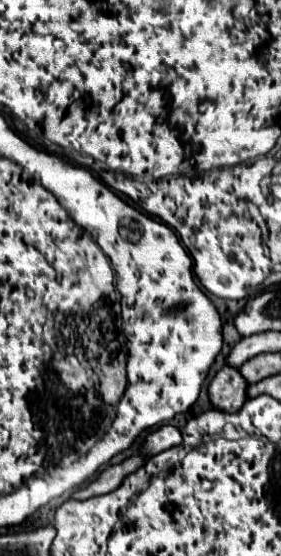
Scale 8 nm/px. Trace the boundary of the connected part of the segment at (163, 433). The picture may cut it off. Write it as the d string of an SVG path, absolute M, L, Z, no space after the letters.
M163 425L163 427L159 427L157 431L153 431L153 433L149 433L149 435L145 437L139 455L143 455L143 457L153 457L153 455L157 455L157 453L161 453L161 451L165 451L165 449L169 449L169 447L179 445L181 441L183 441L183 439L181 439L181 431L179 431L177 427L173 427L173 425Z

